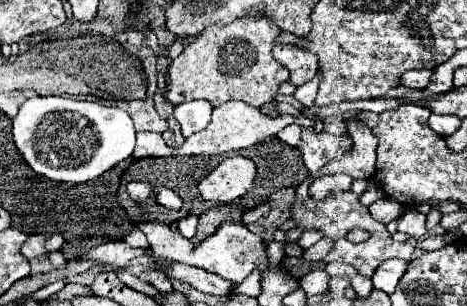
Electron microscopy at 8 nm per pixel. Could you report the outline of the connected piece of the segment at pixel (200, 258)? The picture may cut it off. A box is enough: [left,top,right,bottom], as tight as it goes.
[138,221,267,283]

